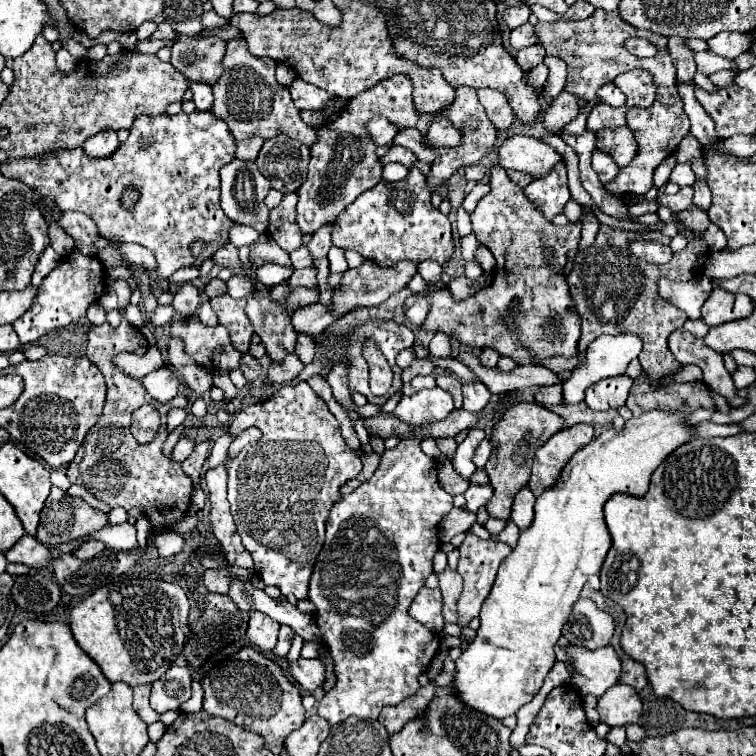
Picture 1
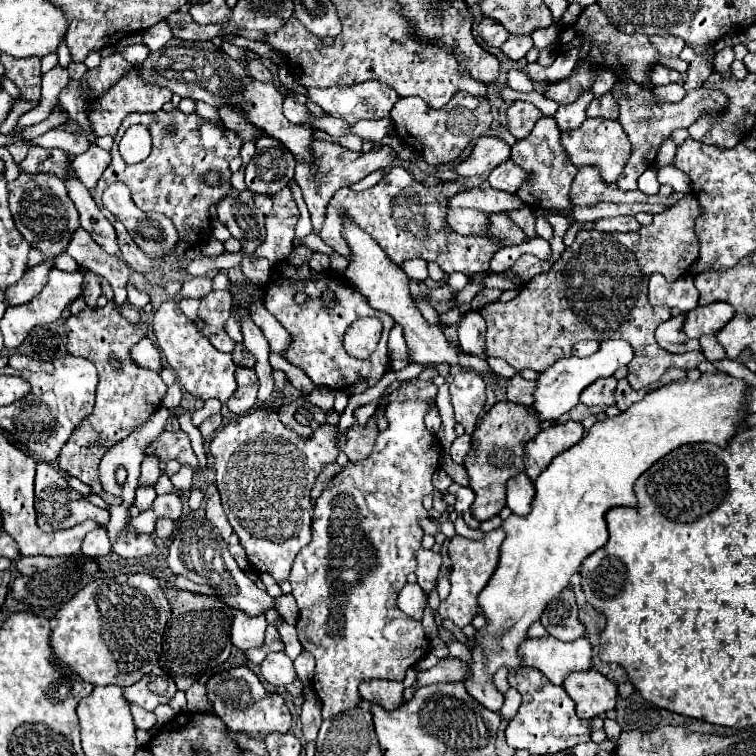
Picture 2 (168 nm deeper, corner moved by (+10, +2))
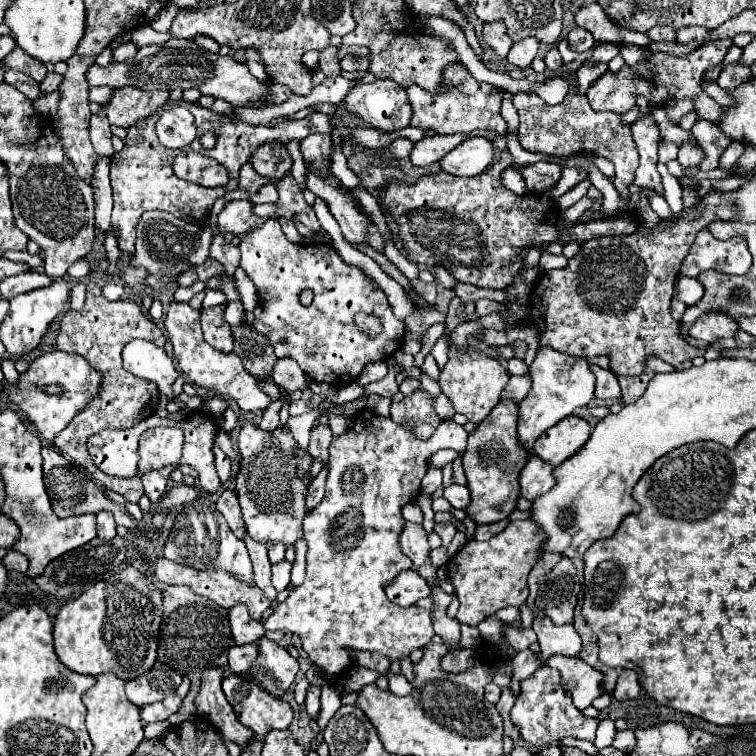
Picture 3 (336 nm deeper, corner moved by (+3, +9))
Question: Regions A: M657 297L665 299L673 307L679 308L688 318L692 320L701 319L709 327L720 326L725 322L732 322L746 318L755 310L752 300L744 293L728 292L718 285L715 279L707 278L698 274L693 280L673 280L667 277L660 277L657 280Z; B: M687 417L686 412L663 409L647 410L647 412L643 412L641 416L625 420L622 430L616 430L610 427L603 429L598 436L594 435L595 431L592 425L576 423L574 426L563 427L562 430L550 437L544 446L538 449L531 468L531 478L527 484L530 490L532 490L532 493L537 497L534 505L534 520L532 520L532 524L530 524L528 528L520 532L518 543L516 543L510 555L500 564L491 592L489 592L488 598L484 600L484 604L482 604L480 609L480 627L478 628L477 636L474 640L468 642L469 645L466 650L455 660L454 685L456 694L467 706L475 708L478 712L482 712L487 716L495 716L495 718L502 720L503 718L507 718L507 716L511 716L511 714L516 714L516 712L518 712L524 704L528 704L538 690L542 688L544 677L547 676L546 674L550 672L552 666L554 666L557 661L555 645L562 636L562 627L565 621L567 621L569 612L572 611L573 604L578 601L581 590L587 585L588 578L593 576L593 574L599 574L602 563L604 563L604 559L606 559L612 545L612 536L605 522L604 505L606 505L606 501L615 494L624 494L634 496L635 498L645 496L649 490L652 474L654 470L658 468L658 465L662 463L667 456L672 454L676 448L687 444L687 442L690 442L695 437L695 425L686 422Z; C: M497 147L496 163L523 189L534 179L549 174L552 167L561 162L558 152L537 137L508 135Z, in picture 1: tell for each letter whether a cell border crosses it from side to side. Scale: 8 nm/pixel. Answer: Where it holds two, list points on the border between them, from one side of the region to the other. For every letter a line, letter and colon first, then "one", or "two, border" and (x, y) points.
A: two, border (711, 279), (711, 292), (700, 308), (701, 318)
B: two, border (595, 437), (585, 446), (581, 447), (565, 463), (554, 482), (537, 497)
C: two, border (507, 171), (526, 171), (535, 178)

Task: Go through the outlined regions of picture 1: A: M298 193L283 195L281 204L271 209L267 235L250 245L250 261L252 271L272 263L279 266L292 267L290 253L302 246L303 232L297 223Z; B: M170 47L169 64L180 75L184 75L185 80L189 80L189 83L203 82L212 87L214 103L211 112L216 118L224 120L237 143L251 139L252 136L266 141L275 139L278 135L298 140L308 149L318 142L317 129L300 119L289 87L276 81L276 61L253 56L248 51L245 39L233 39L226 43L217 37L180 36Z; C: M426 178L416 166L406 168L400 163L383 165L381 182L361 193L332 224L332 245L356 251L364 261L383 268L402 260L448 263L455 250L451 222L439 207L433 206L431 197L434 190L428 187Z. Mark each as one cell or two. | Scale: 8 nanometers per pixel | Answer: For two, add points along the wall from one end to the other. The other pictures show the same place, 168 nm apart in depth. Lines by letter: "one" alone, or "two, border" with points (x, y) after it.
A: two, border (266, 235), (269, 235), (289, 253)
B: two, border (227, 43), (222, 59), (223, 73), (212, 87)
C: two, border (409, 168), (406, 174), (397, 181), (381, 181)

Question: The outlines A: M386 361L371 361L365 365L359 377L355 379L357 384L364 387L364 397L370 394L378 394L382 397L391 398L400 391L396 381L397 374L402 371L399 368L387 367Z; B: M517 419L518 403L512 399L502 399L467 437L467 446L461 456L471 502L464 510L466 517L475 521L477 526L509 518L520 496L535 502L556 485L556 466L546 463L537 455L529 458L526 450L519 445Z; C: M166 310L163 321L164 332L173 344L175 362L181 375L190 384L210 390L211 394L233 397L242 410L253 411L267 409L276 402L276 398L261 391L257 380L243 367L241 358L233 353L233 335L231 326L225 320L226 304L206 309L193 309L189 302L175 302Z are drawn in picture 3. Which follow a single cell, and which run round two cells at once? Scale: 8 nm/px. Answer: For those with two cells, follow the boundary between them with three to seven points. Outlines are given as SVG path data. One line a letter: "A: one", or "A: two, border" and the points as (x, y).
A: two, border (388, 368), (381, 379), (370, 382), (364, 387)
B: two, border (529, 458), (522, 466), (518, 477), (520, 495)
C: two, border (200, 310), (199, 322), (203, 338), (221, 351), (232, 352)

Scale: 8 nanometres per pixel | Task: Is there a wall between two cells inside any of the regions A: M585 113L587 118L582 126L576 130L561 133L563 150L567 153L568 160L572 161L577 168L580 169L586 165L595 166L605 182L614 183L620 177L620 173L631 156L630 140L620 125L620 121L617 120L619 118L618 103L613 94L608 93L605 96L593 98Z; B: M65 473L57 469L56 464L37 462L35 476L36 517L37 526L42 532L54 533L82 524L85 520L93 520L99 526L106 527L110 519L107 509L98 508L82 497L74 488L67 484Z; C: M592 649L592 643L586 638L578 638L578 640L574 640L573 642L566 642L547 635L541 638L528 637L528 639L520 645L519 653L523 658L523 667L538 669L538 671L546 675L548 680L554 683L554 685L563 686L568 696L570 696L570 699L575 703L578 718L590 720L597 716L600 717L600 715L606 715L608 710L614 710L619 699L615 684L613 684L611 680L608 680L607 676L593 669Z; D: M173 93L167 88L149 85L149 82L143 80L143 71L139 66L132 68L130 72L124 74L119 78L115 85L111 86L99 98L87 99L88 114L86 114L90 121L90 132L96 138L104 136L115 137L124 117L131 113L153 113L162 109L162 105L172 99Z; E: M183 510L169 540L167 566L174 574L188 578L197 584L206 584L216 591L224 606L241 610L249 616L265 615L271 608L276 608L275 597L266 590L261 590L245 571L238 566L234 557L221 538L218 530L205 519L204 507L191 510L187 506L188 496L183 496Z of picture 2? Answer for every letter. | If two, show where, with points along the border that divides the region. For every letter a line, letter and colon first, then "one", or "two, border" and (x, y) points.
A: two, border (587, 117), (602, 117), (616, 119)
B: one
C: two, border (592, 669), (573, 671), (563, 681), (563, 685)
D: one
E: one

